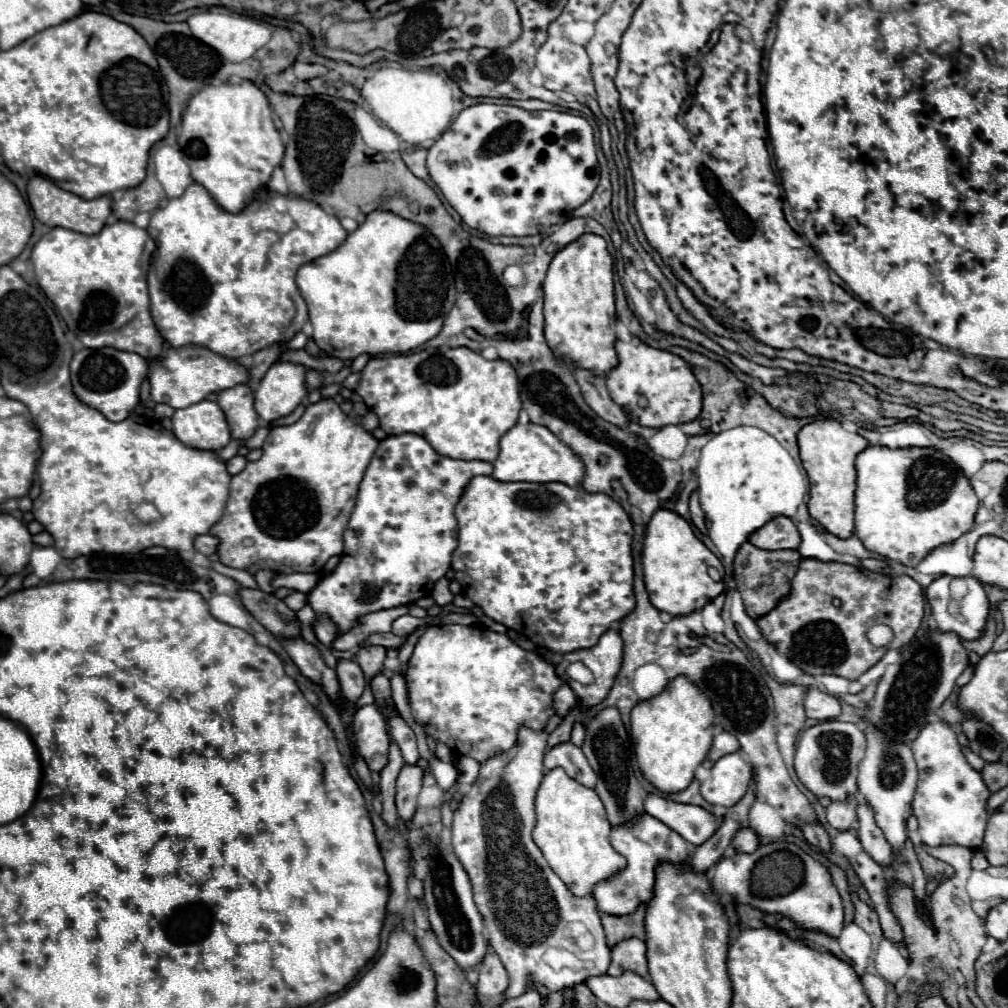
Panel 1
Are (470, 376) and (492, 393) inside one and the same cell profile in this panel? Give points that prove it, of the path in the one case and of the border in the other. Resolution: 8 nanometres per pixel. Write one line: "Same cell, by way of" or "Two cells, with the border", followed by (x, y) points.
Same cell, by way of (481, 382)

